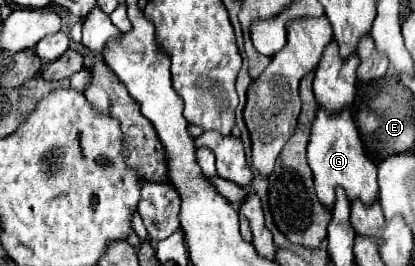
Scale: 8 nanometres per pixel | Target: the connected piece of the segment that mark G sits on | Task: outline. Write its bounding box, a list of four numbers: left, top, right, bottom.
[307,110,377,210]

